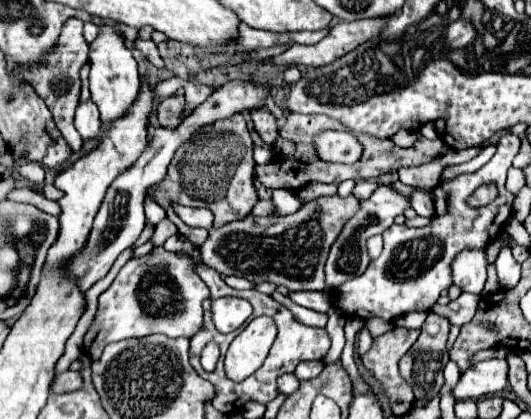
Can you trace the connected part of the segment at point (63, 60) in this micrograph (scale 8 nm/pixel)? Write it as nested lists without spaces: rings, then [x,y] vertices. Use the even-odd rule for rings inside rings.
[[[71,17],[63,25],[59,45],[55,47],[51,57],[45,57],[39,67],[17,69],[17,77],[29,81],[33,85],[35,93],[39,93],[39,97],[45,99],[47,107],[51,109],[51,113],[55,117],[55,123],[59,125],[59,131],[63,133],[65,141],[71,145],[73,151],[81,151],[81,147],[83,147],[83,139],[79,137],[77,129],[73,125],[73,117],[75,117],[75,109],[79,105],[79,69],[83,67],[83,61],[89,59],[87,53],[89,53],[89,43],[83,39],[83,21],[77,17]]]

